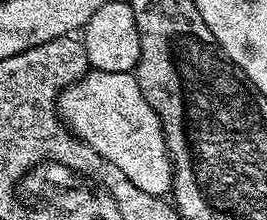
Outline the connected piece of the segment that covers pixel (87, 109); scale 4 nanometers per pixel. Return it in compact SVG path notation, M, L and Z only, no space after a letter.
M92 69L60 92L60 120L80 141L86 142L102 159L114 163L138 191L164 197L172 188L172 160L162 123L146 103L132 73L111 73Z

